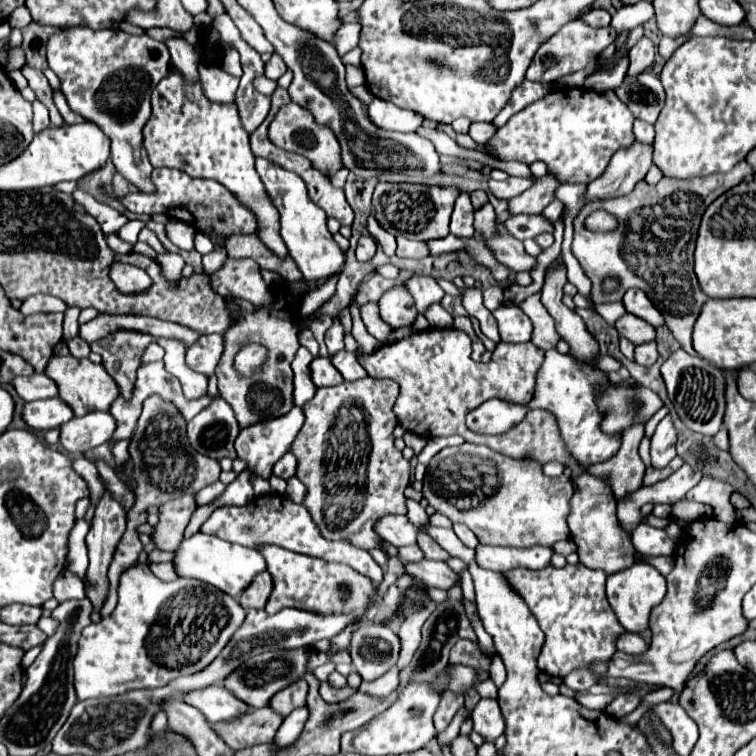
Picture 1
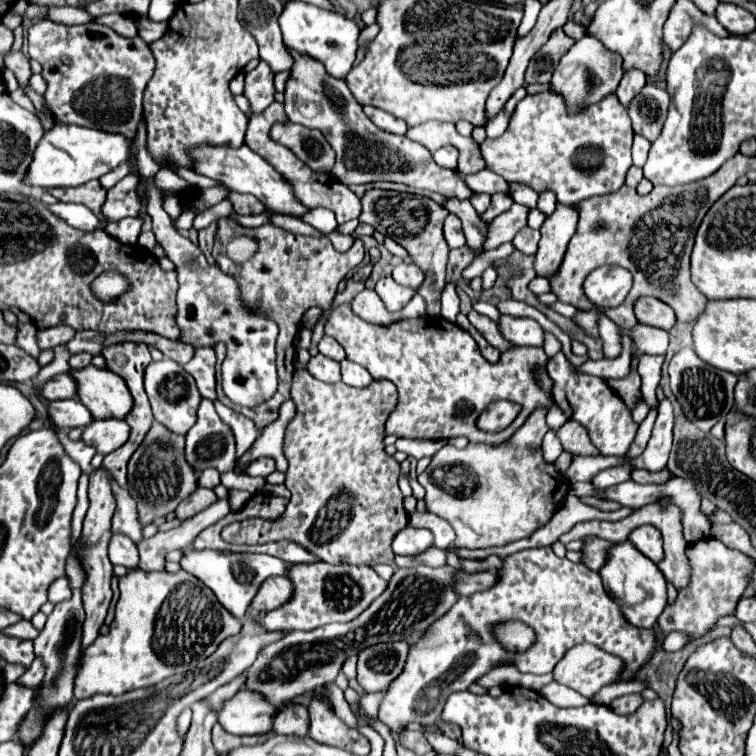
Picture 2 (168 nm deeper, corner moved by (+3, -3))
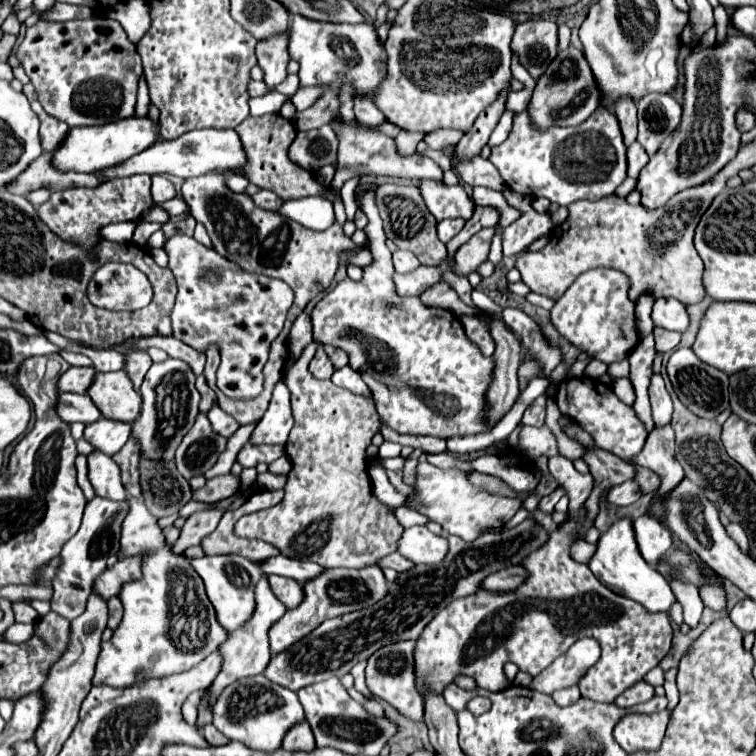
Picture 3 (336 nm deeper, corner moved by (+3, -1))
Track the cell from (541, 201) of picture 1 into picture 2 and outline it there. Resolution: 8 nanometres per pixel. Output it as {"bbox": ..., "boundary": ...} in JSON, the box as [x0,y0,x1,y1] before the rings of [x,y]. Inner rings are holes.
{"bbox":[482,204,528,250],"boundary":[[[512,204],[508,212],[496,216],[496,220],[488,224],[488,232],[486,232],[482,250],[492,250],[504,242],[510,242],[516,236],[516,232],[526,226],[526,216],[528,216],[528,208],[520,204]]]}

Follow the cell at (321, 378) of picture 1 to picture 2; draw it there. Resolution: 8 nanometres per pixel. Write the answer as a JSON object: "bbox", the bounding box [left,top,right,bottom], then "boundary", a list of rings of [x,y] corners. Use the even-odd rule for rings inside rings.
{"bbox":[308,354,340,382],"boundary":[[[316,354],[310,358],[308,370],[312,372],[314,378],[322,382],[340,382],[340,364],[330,358],[324,358],[322,354]]]}

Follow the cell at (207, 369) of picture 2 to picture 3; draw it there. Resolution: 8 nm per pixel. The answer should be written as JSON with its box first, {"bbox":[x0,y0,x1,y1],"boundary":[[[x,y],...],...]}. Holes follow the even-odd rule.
{"bbox":[196,376,216,412],"boundary":[[[198,376],[198,378],[196,378],[196,388],[198,388],[200,396],[202,396],[202,400],[200,400],[200,412],[208,412],[208,410],[216,404],[216,394],[214,394],[214,390],[208,386],[208,382],[206,382],[204,376]]]}

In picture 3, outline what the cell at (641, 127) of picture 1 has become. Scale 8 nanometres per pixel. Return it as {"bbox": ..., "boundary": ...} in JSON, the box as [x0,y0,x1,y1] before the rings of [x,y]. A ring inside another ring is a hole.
{"bbox":[628,142,648,180],"boundary":[[[634,142],[634,146],[628,146],[628,176],[632,176],[634,180],[638,178],[640,170],[648,164],[648,154],[646,150]]]}

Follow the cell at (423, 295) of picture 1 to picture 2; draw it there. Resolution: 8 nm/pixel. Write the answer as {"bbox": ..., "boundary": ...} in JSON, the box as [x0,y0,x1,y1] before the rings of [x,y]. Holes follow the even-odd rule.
{"bbox":[392,262,424,288],"boundary":[[[400,262],[394,270],[392,270],[392,278],[398,282],[398,284],[404,284],[404,286],[412,286],[412,288],[420,288],[422,280],[424,280],[424,274],[420,272],[420,268],[416,264],[408,264],[408,262]]]}

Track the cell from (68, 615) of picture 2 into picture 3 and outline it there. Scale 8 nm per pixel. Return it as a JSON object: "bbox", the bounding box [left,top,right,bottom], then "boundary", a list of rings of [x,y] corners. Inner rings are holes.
{"bbox":[52,498,128,620],"boundary":[[[94,498],[84,508],[84,518],[80,530],[64,544],[60,554],[60,568],[52,580],[52,612],[60,614],[66,620],[74,620],[86,608],[86,600],[92,594],[92,582],[106,568],[106,558],[114,556],[120,550],[120,526],[128,514],[128,502],[112,502],[106,498]]]}

